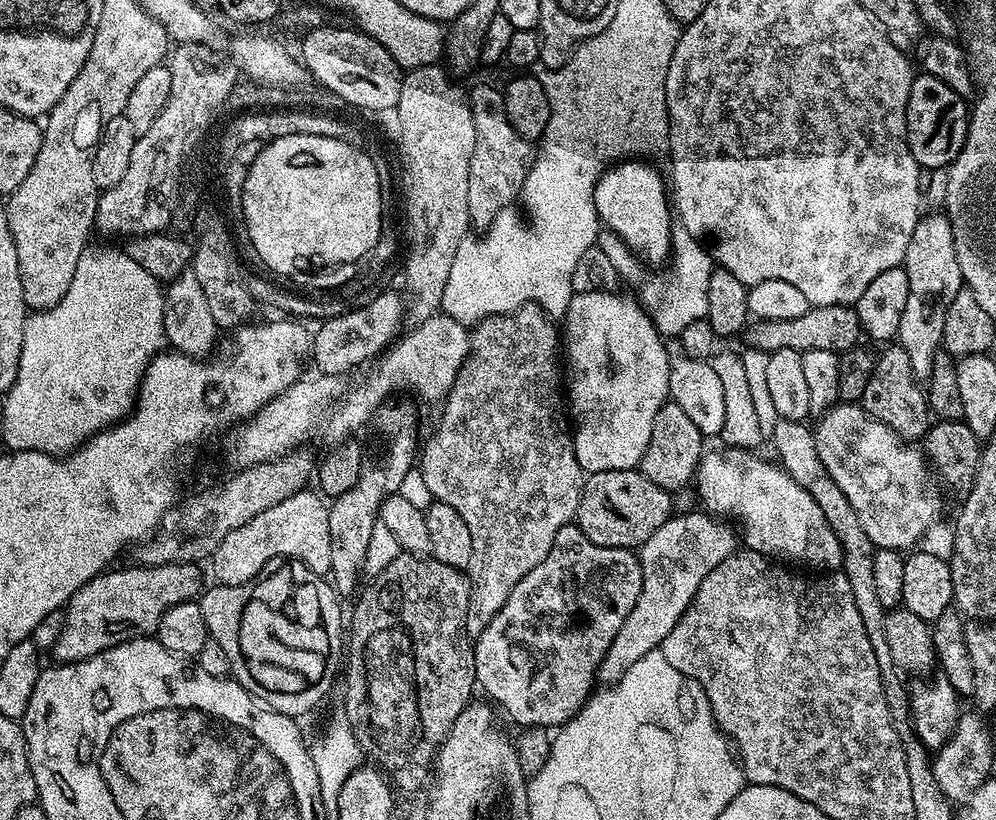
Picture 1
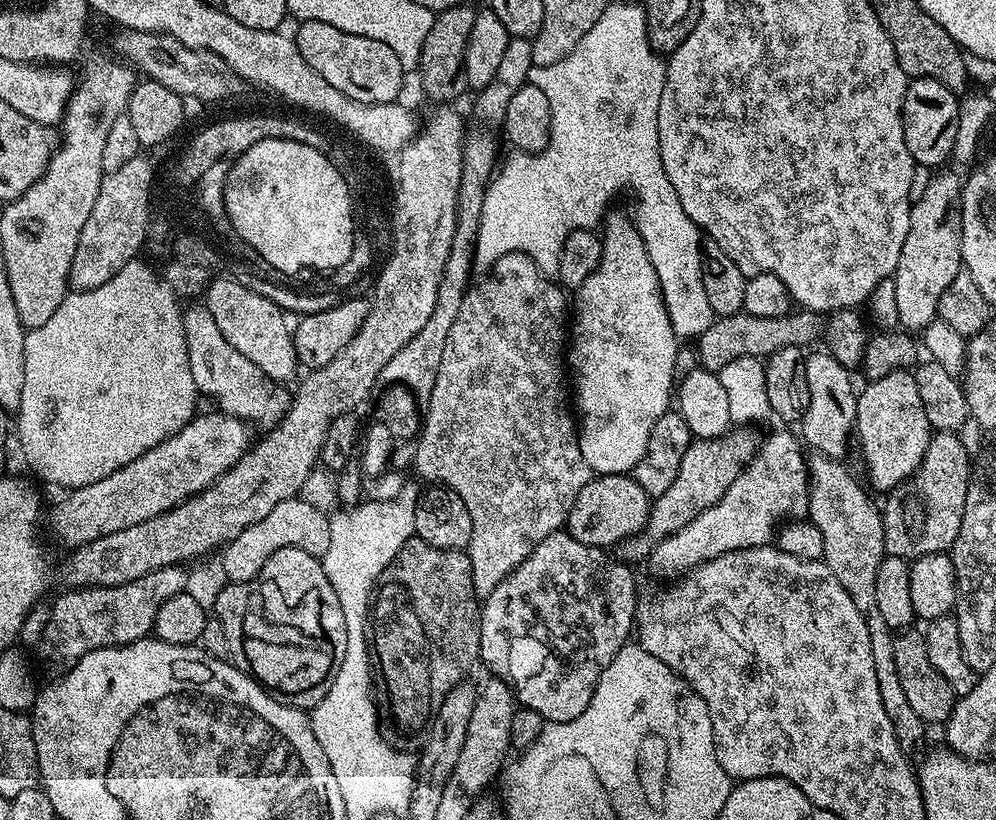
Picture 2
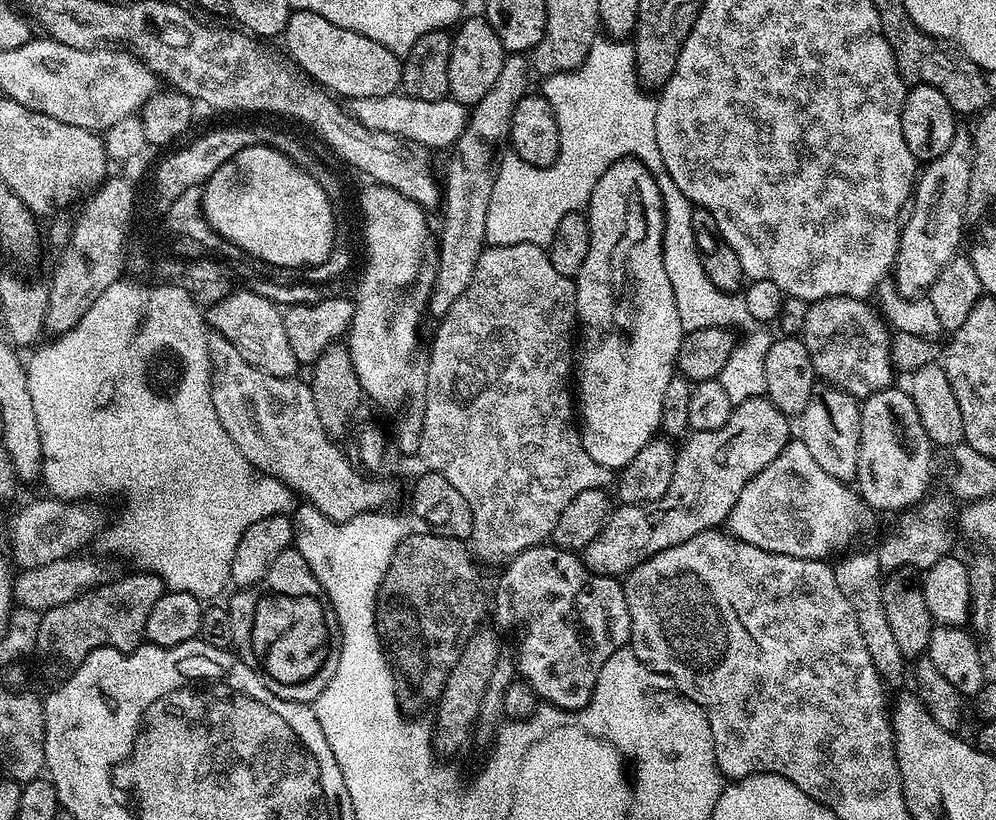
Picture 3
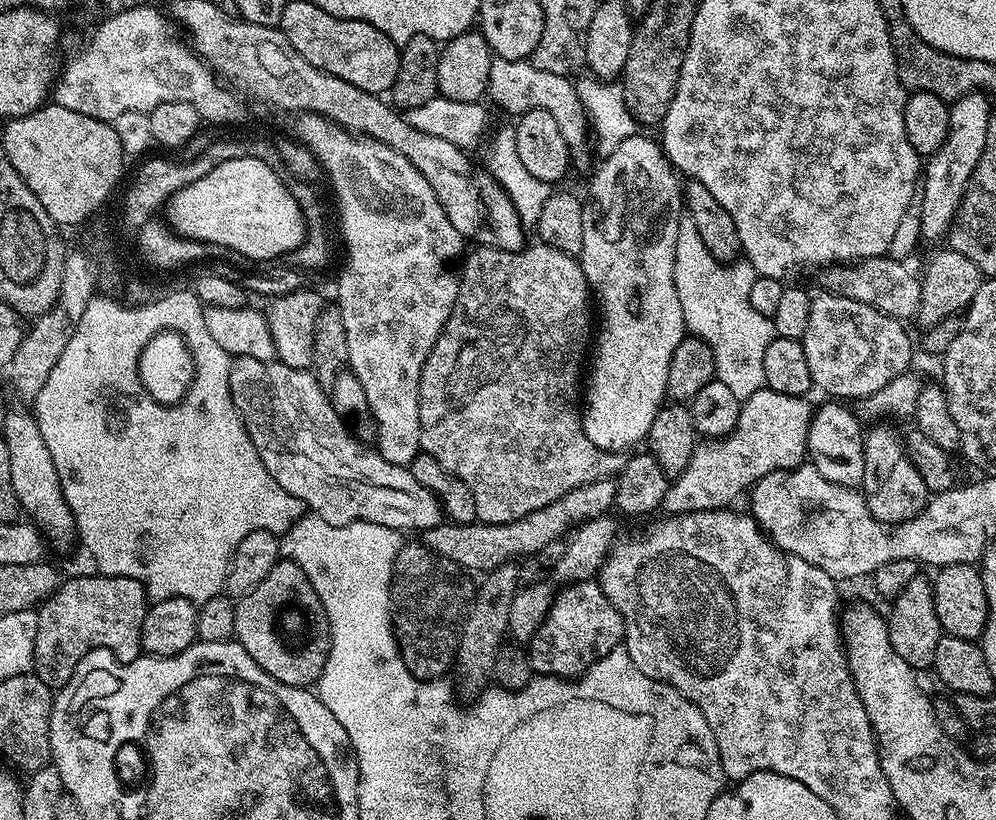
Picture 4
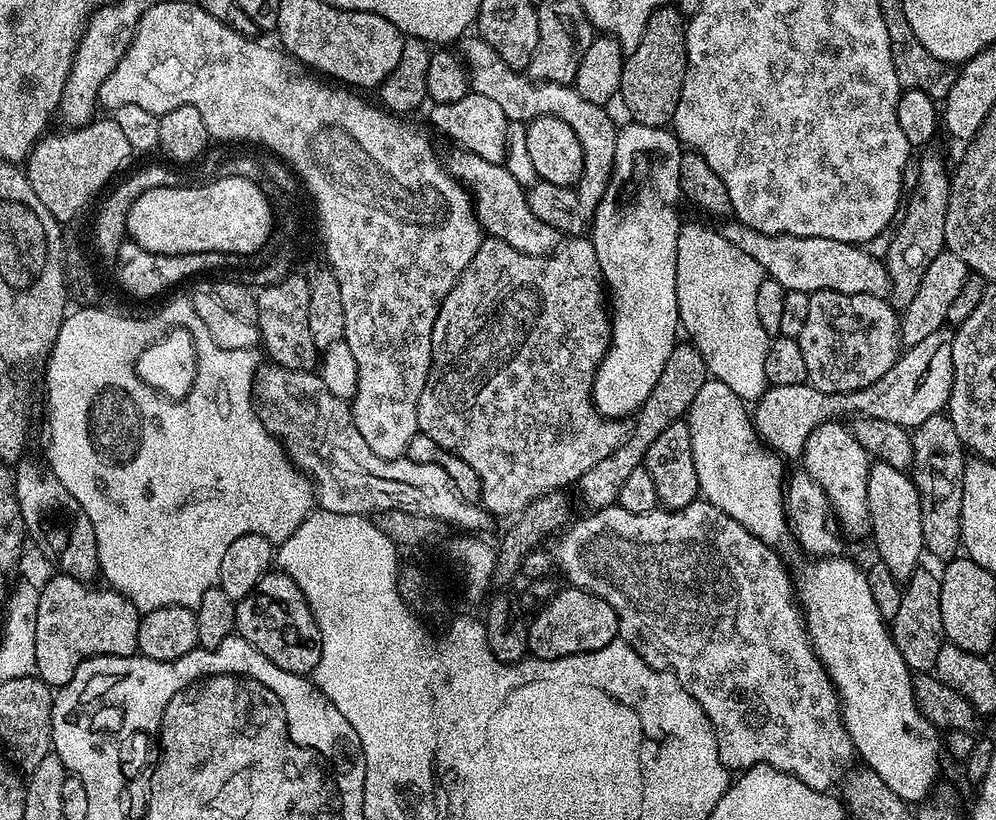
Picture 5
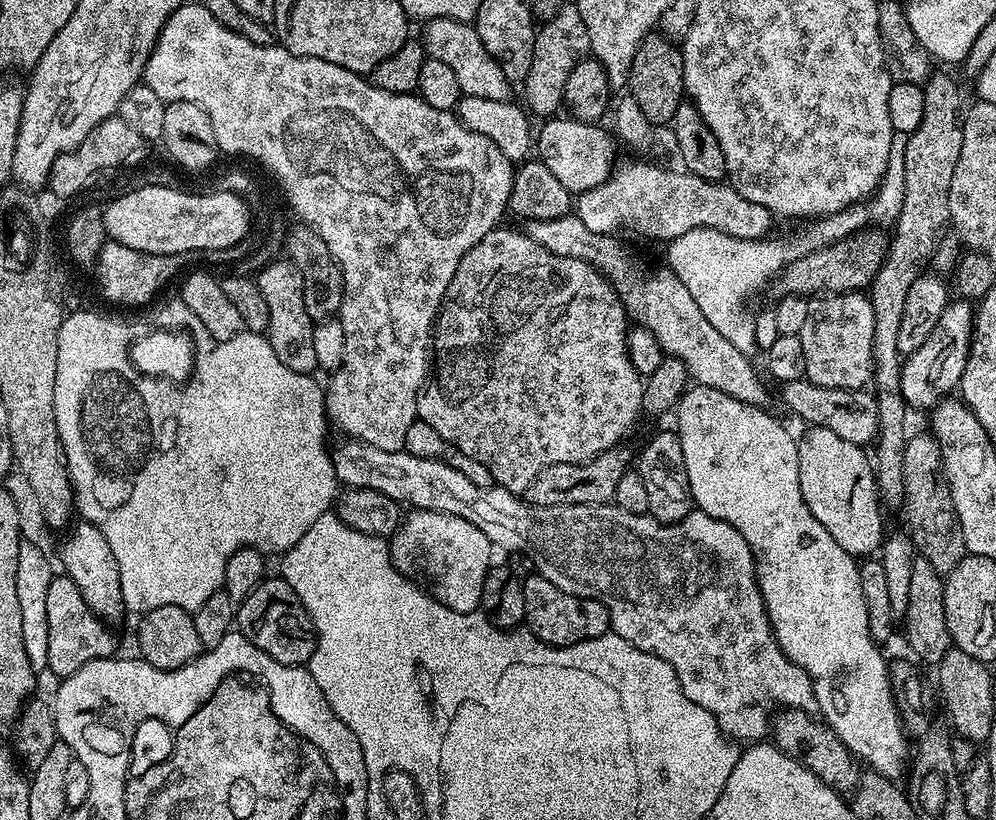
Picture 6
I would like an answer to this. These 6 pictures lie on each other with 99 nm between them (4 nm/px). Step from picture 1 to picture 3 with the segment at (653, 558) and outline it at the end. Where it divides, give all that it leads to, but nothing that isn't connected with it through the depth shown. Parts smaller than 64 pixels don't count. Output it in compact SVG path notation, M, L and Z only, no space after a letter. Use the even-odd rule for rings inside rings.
M792 438L766 470L746 482L738 502L734 502L734 510L730 510L726 528L742 542L758 546L758 550L827 561L853 547L852 539L864 524L864 512L866 505L859 495L845 481L830 478L814 462L804 443Z

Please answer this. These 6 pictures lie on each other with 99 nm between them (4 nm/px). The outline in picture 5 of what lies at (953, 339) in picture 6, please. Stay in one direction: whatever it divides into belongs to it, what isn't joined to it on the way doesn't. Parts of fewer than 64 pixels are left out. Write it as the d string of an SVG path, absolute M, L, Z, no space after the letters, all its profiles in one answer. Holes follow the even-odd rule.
M941 330L934 334L929 334L926 338L922 338L922 342L918 342L918 346L904 348L894 362L894 366L890 366L890 370L886 370L886 374L882 374L882 378L878 378L878 382L874 382L862 390L854 390L853 392L823 392L807 382L798 386L770 386L764 391L762 398L755 401L754 411L751 413L752 422L756 426L756 432L760 435L760 439L777 456L781 458L789 458L788 456L800 458L804 454L806 438L810 438L810 434L818 426L825 424L827 420L837 419L841 415L839 412L853 412L851 415L856 418L861 416L882 418L882 422L894 422L898 426L909 430L922 426L922 422L926 422L926 418L939 416L948 407L950 390L954 382L952 338L953 333L951 331Z

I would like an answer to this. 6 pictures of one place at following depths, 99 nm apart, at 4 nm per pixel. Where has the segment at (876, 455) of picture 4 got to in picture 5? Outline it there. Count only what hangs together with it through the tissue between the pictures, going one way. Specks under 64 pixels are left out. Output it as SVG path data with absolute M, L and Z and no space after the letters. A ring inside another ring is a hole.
M873 463L868 469L866 502L870 537L876 543L876 552L880 555L877 556L879 563L884 564L896 580L909 580L916 573L916 569L921 567L920 556L925 555L920 495L911 475L903 468Z

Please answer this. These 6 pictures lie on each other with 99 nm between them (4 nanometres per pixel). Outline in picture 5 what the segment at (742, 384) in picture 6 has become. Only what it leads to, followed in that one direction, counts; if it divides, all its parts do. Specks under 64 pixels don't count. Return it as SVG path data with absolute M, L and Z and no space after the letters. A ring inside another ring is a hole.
M453 147L451 151L452 153L449 154L448 160L446 156L447 170L451 176L468 189L476 210L476 220L480 223L481 229L491 239L506 242L506 246L514 246L514 250L531 256L551 256L553 252L561 247L562 233L554 230L552 226L546 226L546 222L542 222L529 210L525 185L517 182L514 174L510 174L507 166L486 162L486 158L478 158L478 154L465 152L463 148Z

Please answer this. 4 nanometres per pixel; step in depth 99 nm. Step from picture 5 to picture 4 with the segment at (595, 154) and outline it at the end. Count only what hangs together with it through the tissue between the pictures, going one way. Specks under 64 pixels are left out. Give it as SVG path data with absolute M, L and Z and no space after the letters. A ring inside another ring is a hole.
M501 56L493 59L490 66L490 82L488 83L487 95L492 96L492 100L504 112L509 112L512 118L519 118L530 110L546 110L546 114L551 114L554 122L558 122L558 130L562 130L562 138L566 142L570 153L570 160L573 165L584 168L594 157L593 149L590 147L590 121L584 112L584 107L580 101L580 94L577 85L569 77L562 74L549 74L547 70L538 70L531 59L526 60L507 60Z

